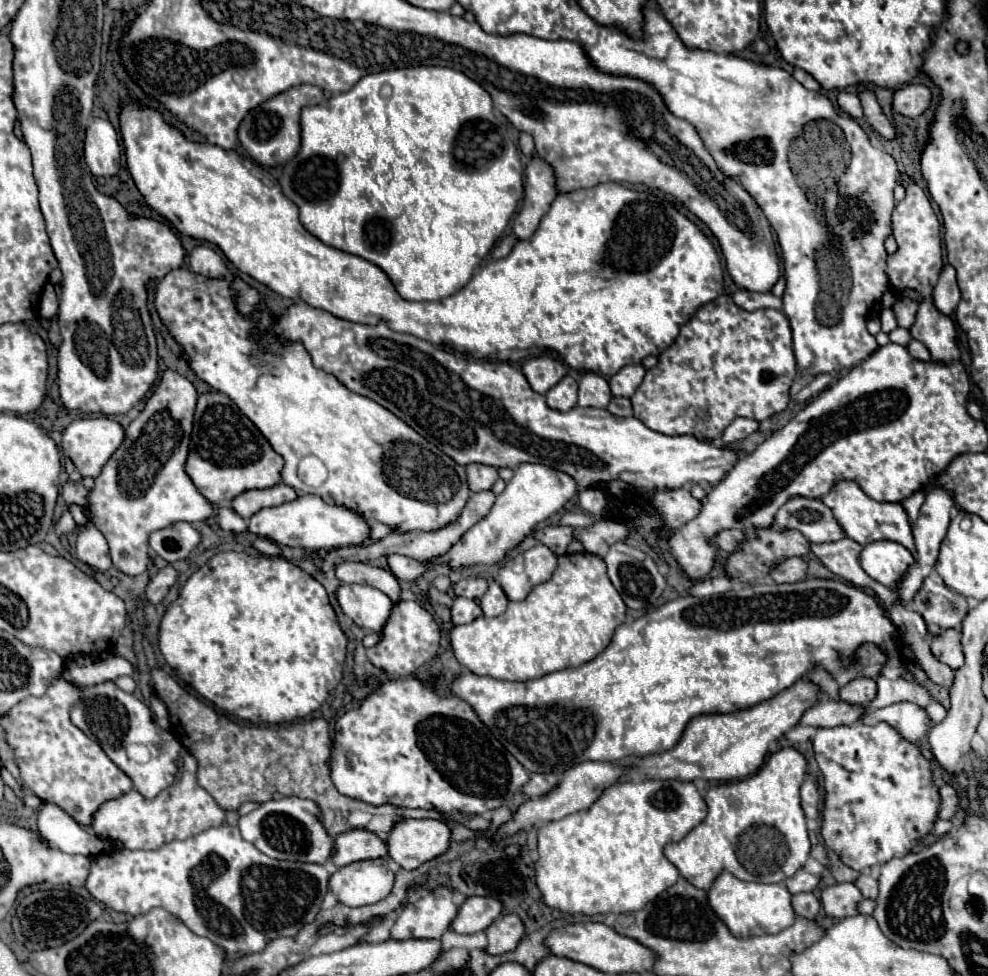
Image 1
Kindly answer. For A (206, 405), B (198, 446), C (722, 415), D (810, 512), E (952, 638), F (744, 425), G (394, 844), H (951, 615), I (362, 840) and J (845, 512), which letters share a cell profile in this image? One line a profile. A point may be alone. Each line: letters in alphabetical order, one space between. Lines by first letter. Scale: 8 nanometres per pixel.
A B
C
D
E
F
G
H
I
J

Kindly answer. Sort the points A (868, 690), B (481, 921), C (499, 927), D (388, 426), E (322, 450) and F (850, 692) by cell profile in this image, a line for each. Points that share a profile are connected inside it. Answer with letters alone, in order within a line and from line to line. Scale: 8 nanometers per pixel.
A F
B
C
D E

